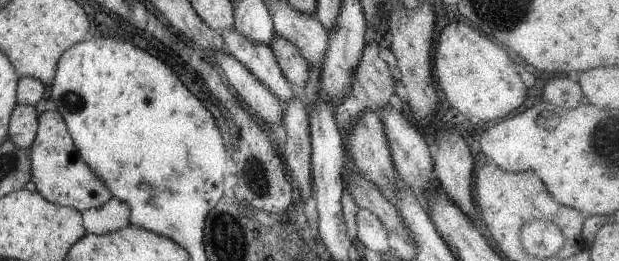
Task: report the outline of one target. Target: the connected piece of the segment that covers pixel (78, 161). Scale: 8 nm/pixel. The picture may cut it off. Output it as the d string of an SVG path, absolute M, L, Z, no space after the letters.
M45 111L40 114L37 135L28 151L31 181L36 185L36 190L42 198L48 202L82 212L91 208L101 208L113 197L104 182L88 168L88 164L78 154L64 118L58 111Z

